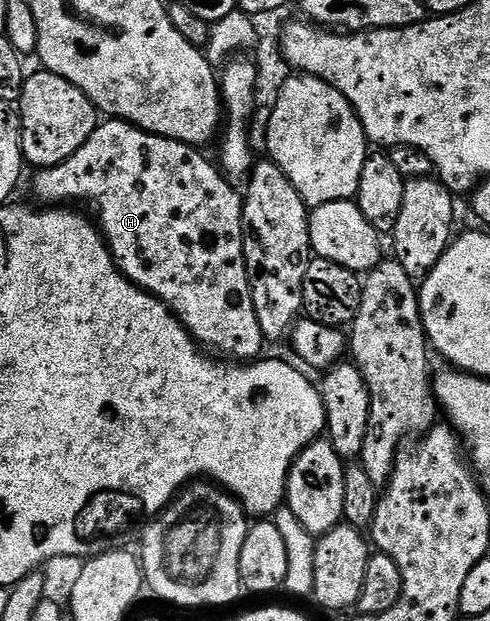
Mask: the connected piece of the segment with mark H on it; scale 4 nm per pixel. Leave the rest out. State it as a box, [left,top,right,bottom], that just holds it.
[33,118,267,361]

